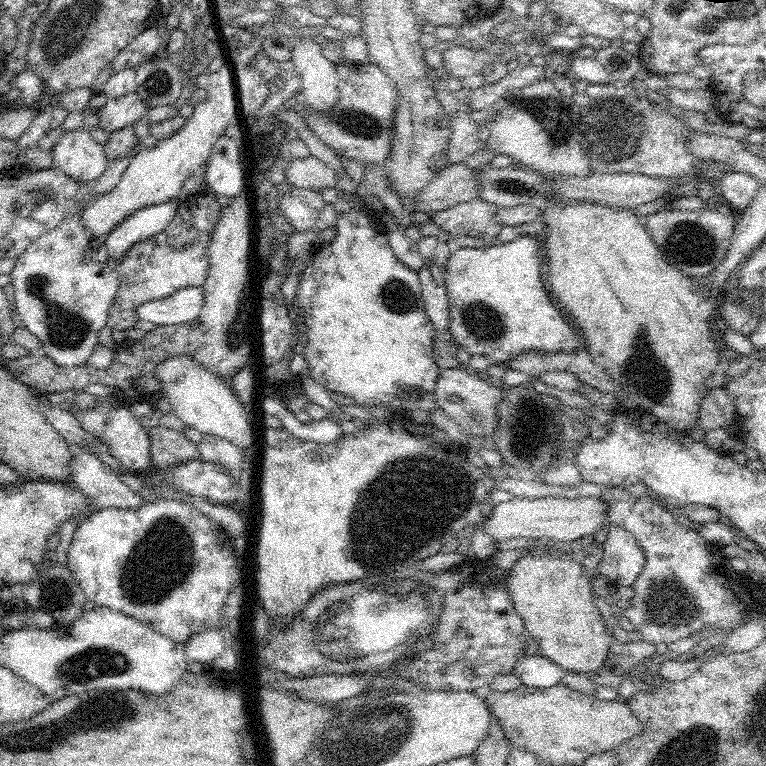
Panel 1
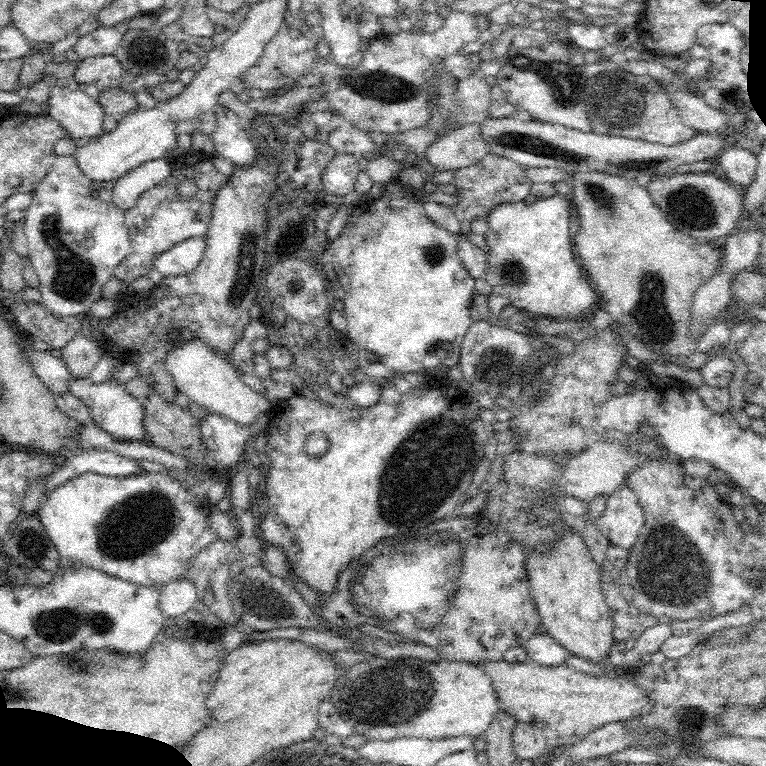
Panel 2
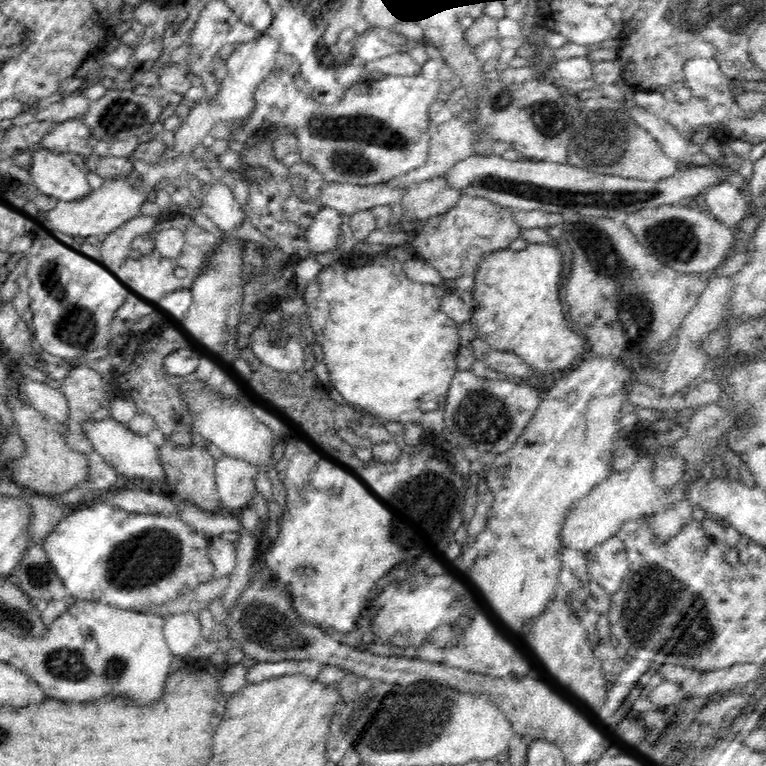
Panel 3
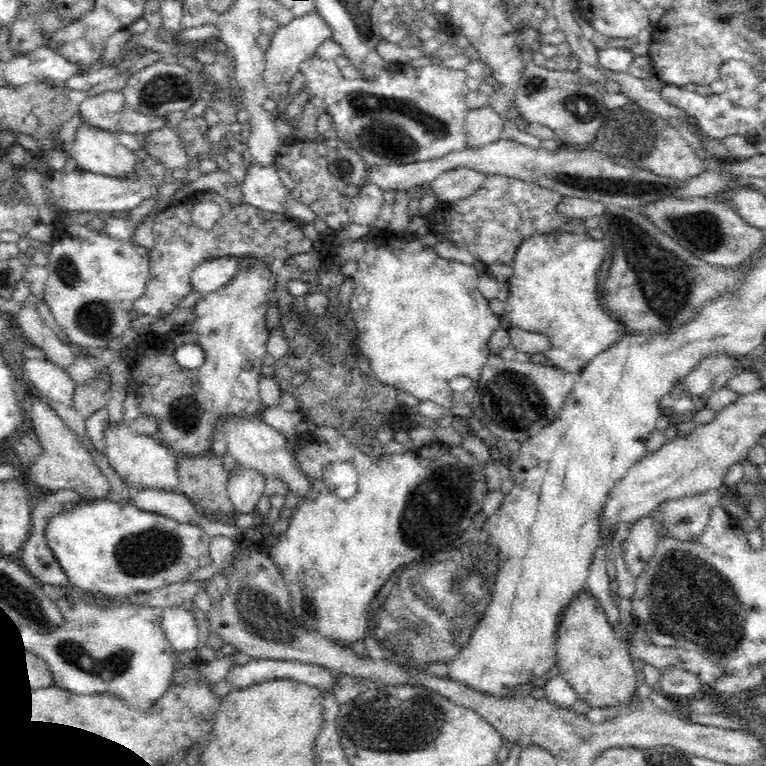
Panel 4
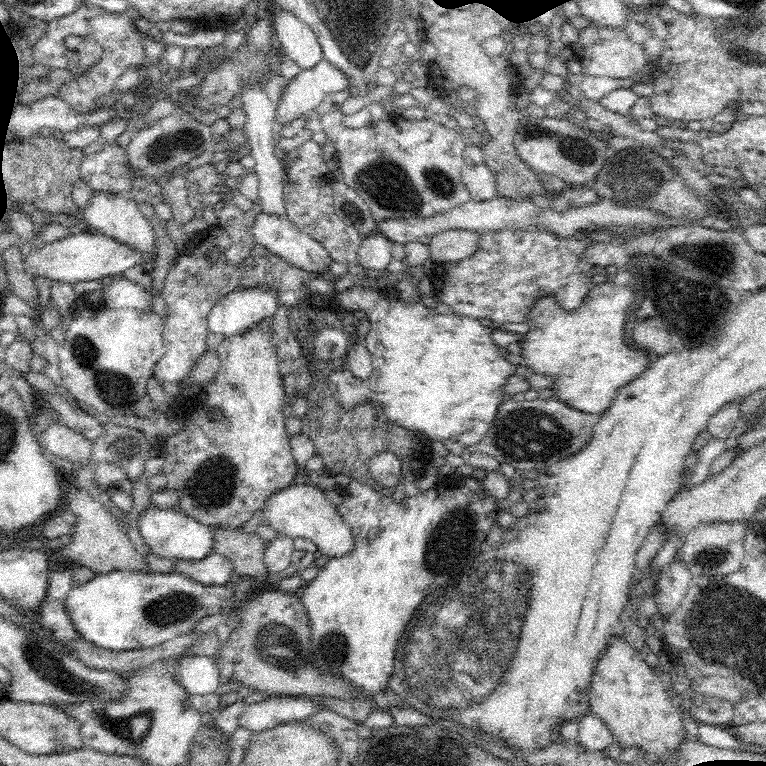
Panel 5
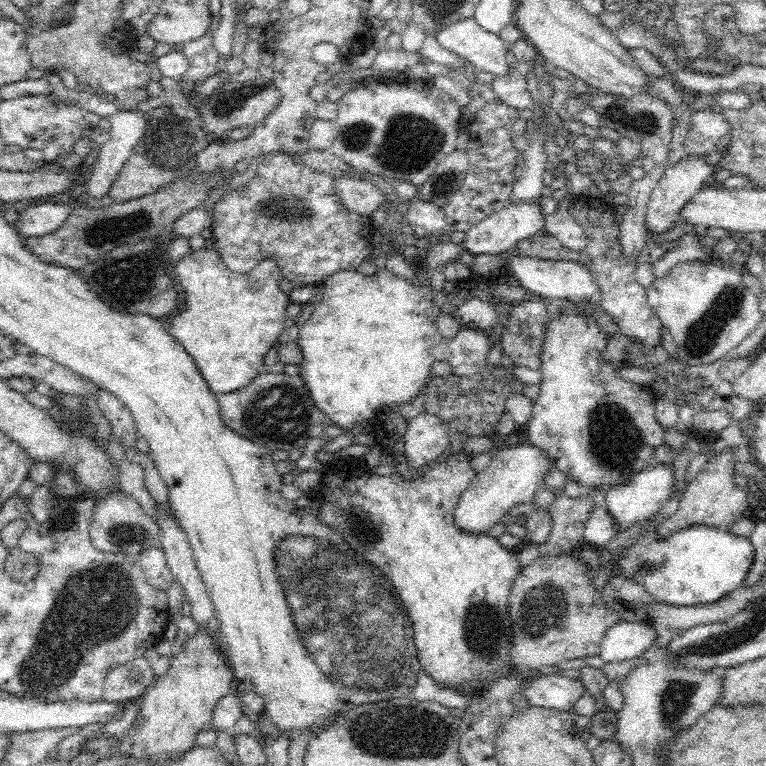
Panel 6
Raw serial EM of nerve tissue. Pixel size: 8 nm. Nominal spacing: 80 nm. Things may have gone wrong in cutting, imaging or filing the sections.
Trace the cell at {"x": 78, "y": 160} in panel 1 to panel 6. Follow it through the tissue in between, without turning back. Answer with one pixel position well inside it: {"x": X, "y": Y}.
{"x": 677, "y": 186}

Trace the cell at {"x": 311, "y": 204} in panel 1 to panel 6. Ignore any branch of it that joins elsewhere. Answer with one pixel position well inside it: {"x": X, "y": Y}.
{"x": 426, "y": 220}

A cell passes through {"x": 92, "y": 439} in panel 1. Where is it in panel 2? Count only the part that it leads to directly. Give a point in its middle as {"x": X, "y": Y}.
{"x": 51, "y": 371}

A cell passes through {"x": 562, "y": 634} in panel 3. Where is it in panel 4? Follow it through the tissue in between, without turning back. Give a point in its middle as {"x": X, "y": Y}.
{"x": 589, "y": 656}

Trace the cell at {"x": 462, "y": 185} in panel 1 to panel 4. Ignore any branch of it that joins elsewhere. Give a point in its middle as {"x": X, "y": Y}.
{"x": 456, "y": 184}

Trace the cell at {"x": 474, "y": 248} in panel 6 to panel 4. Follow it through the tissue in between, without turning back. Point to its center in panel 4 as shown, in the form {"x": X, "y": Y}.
{"x": 262, "y": 188}

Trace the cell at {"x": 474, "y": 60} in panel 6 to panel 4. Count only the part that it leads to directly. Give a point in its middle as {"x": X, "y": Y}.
{"x": 292, "y": 44}

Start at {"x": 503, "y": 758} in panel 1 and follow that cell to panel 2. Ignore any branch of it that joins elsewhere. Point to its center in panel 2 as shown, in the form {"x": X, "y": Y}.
{"x": 500, "y": 752}

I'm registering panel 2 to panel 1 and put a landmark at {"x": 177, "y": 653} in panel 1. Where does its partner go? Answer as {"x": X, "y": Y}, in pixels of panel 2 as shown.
{"x": 154, "y": 605}

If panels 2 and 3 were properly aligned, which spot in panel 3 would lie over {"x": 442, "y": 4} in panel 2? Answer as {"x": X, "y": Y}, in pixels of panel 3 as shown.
{"x": 424, "y": 45}

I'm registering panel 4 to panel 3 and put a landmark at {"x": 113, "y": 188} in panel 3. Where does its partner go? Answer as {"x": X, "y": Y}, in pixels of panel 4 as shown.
{"x": 150, "y": 157}

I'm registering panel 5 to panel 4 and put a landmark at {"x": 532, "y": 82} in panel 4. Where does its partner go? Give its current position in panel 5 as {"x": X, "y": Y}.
{"x": 528, "y": 130}

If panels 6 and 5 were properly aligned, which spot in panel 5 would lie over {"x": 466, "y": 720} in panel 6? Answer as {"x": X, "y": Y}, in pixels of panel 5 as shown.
{"x": 348, "y": 745}

